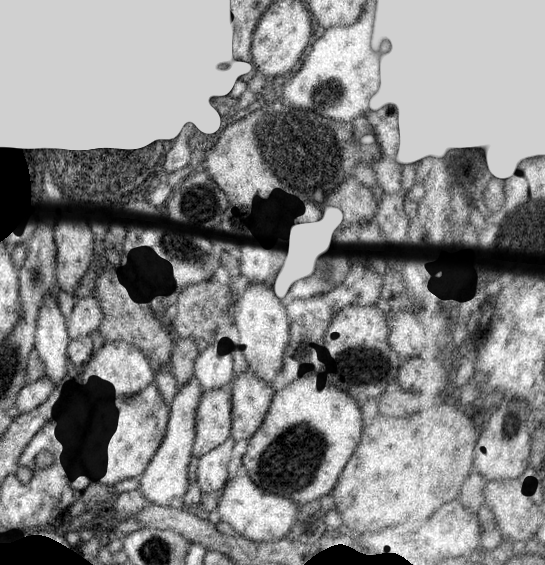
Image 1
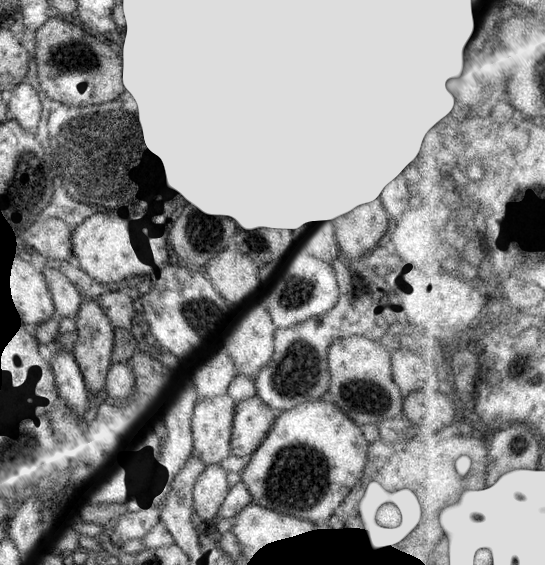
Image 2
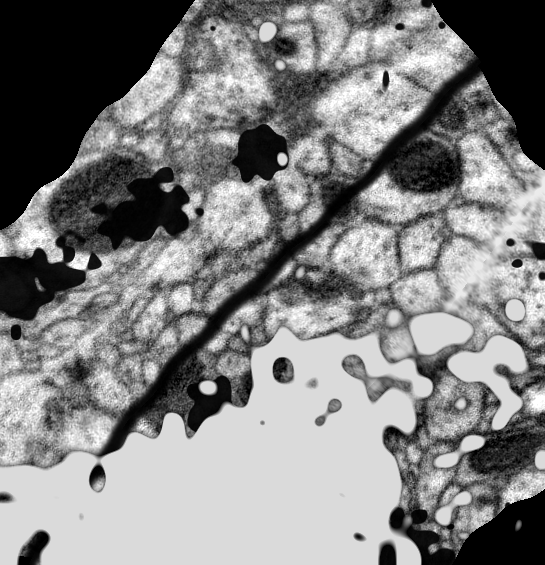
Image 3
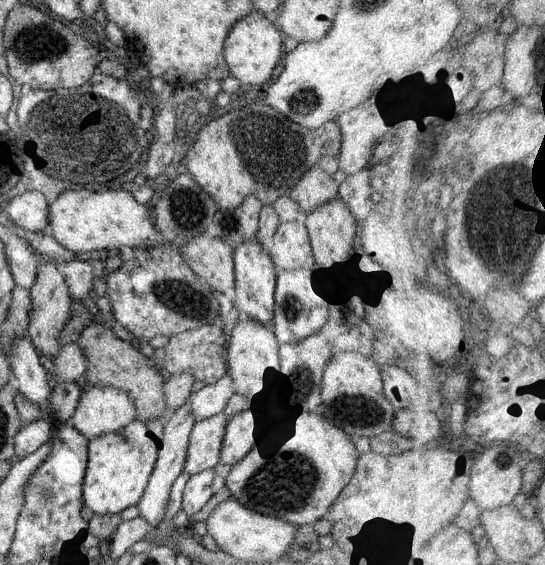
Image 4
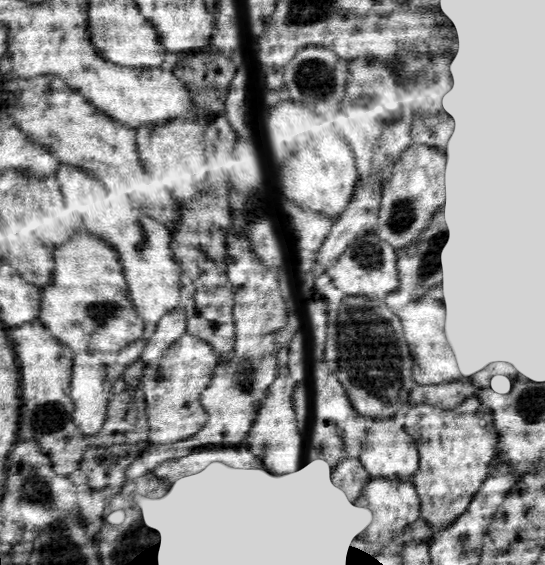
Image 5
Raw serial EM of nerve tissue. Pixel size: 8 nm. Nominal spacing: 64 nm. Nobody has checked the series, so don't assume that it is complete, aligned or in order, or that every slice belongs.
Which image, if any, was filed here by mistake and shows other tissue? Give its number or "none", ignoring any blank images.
5

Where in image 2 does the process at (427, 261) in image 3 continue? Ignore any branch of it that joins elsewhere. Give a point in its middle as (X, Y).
(253, 420)

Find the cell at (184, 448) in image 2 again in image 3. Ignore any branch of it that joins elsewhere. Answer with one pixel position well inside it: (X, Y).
(543, 219)

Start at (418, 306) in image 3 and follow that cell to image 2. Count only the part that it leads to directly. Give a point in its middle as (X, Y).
(212, 378)

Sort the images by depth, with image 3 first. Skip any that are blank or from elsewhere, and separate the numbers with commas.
3, 1, 4, 2

